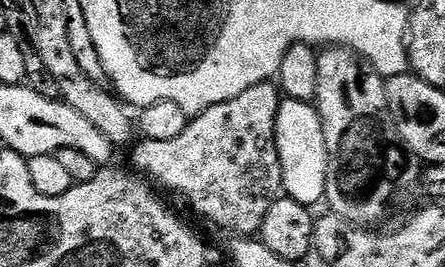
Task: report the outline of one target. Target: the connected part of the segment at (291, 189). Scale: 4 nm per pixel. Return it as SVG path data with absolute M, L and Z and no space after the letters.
M282 98L275 125L275 137L284 194L307 208L312 208L313 203L320 204L325 198L327 185L327 145L316 106L313 103Z

